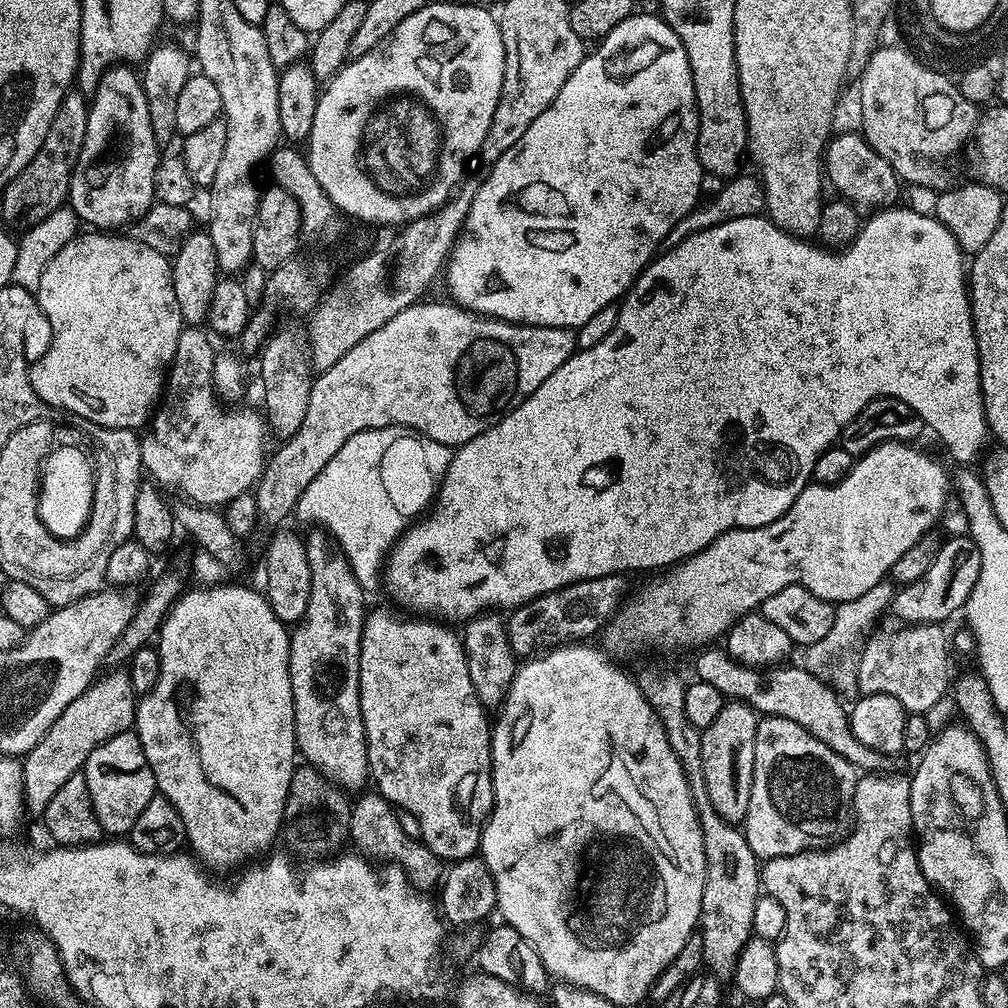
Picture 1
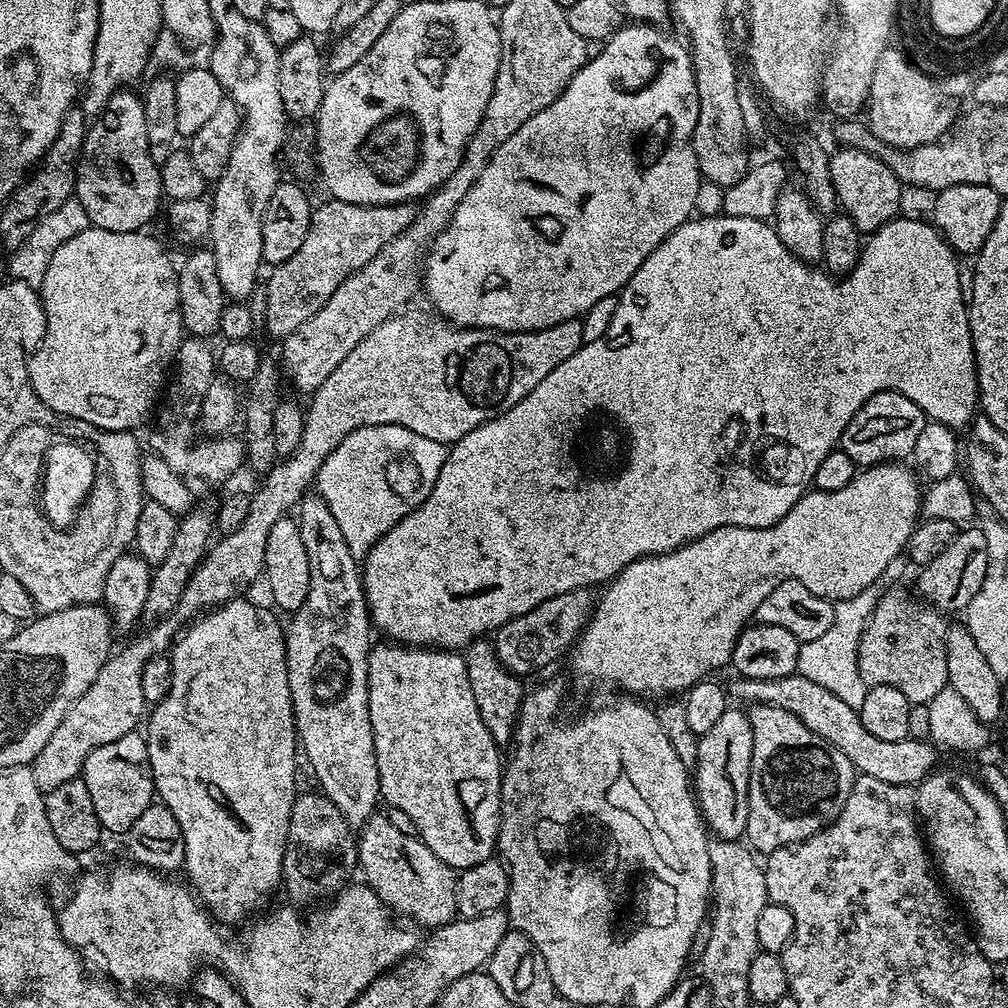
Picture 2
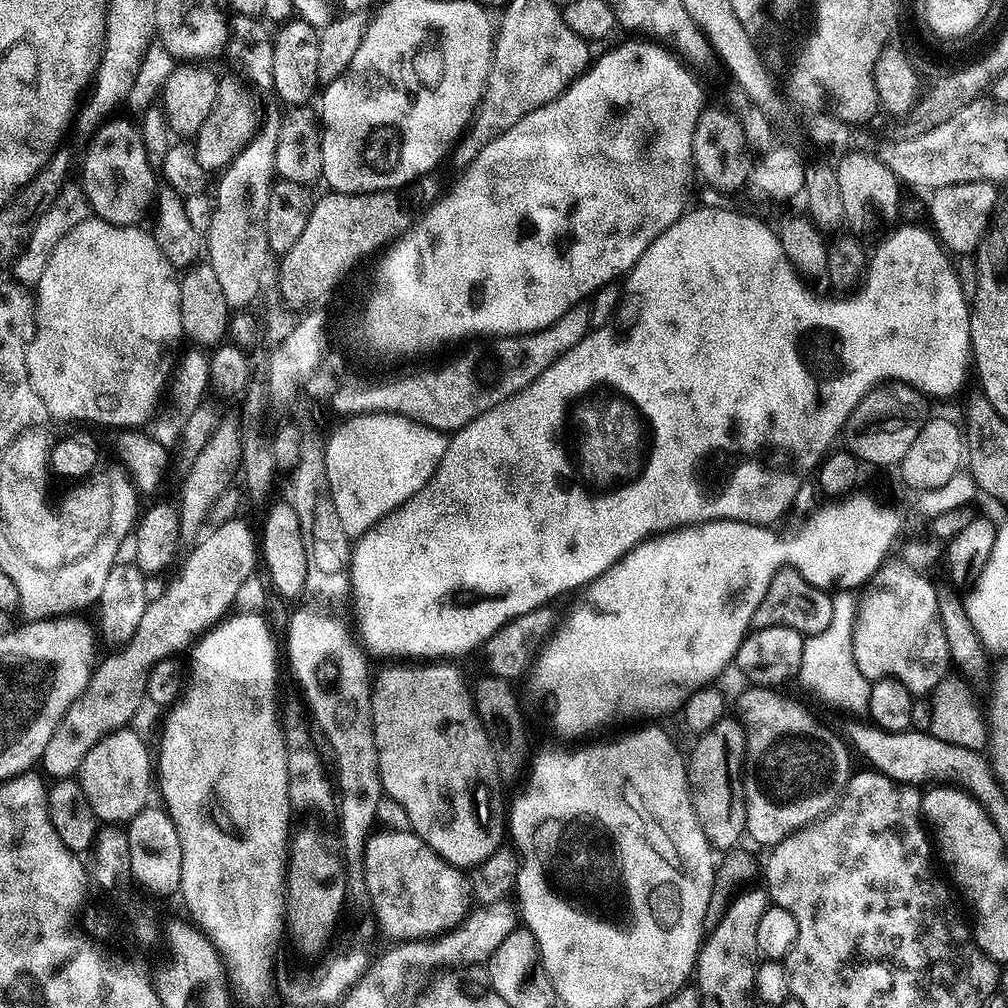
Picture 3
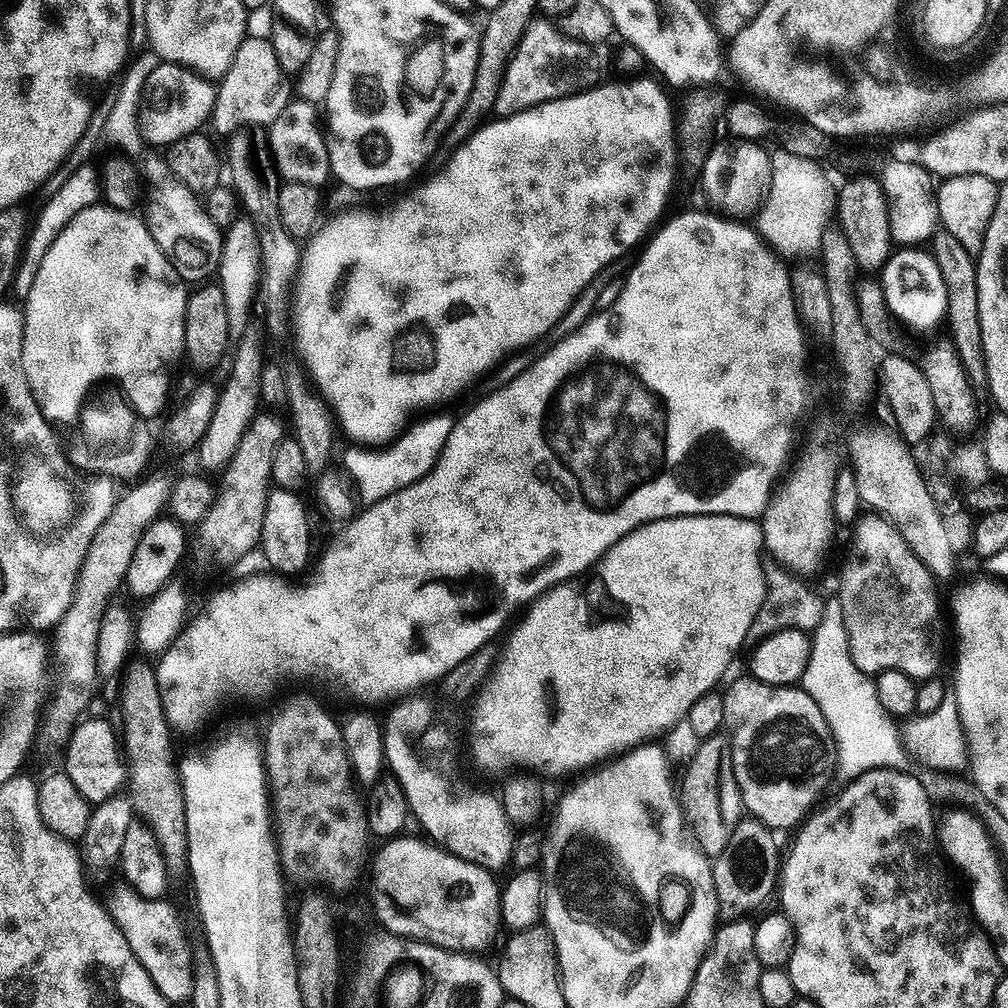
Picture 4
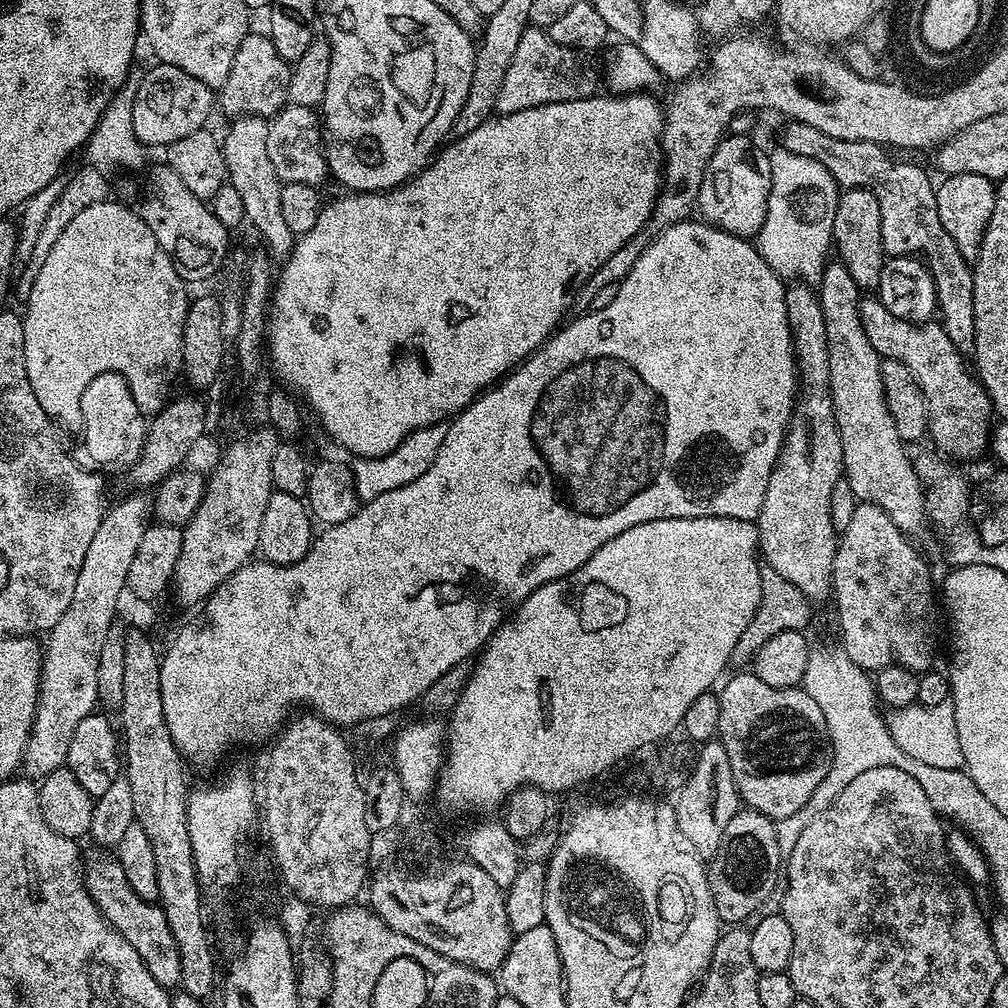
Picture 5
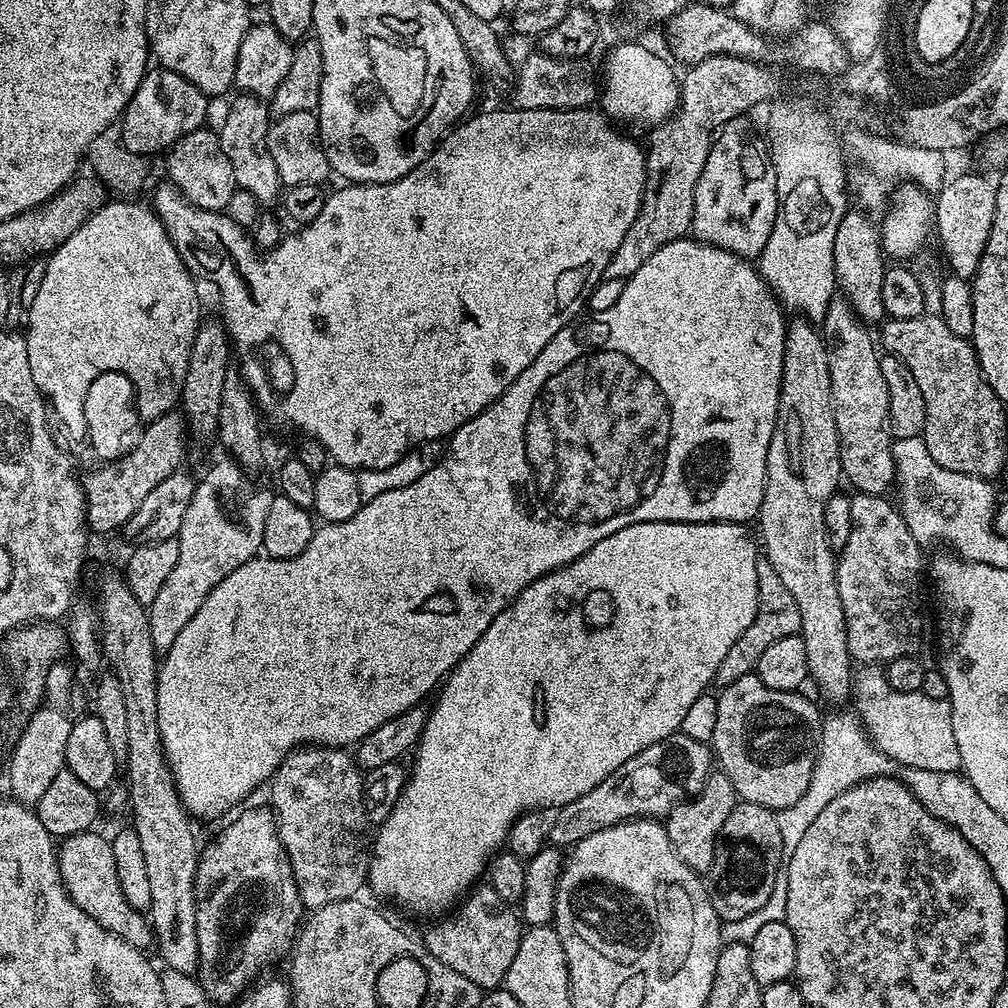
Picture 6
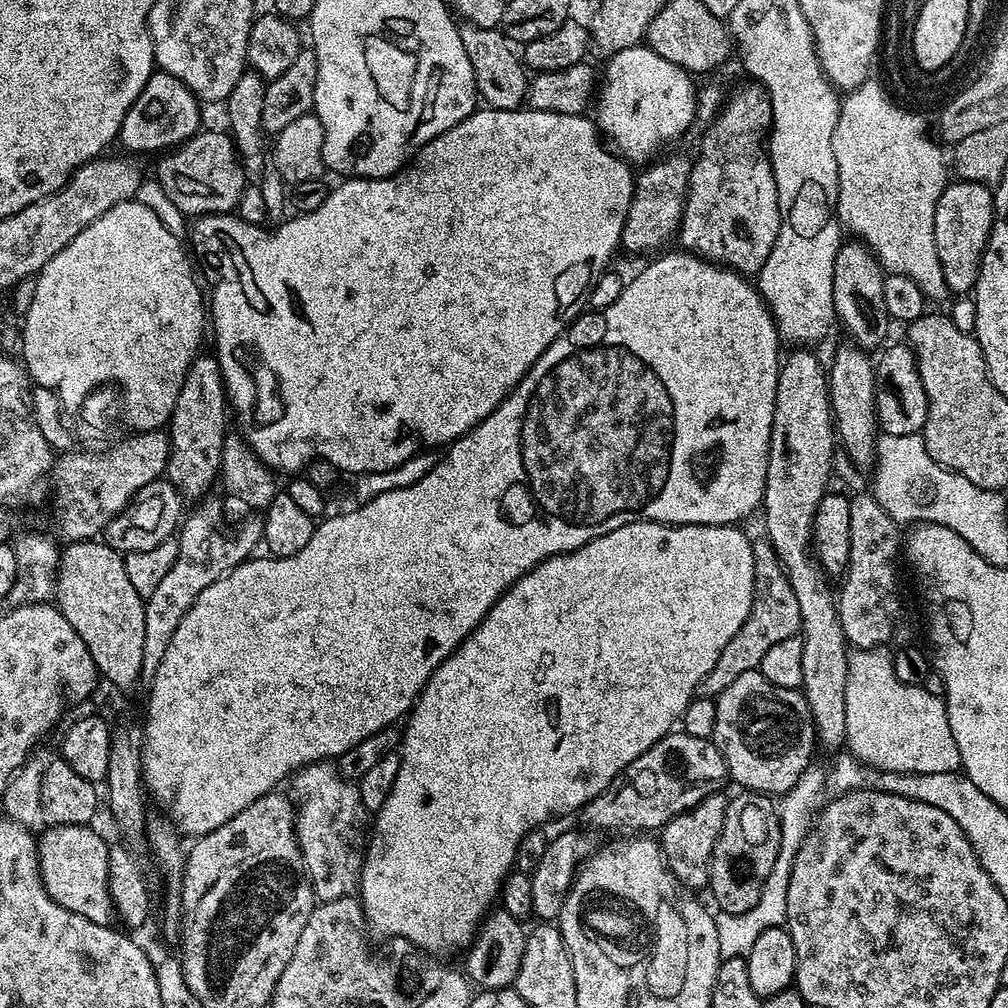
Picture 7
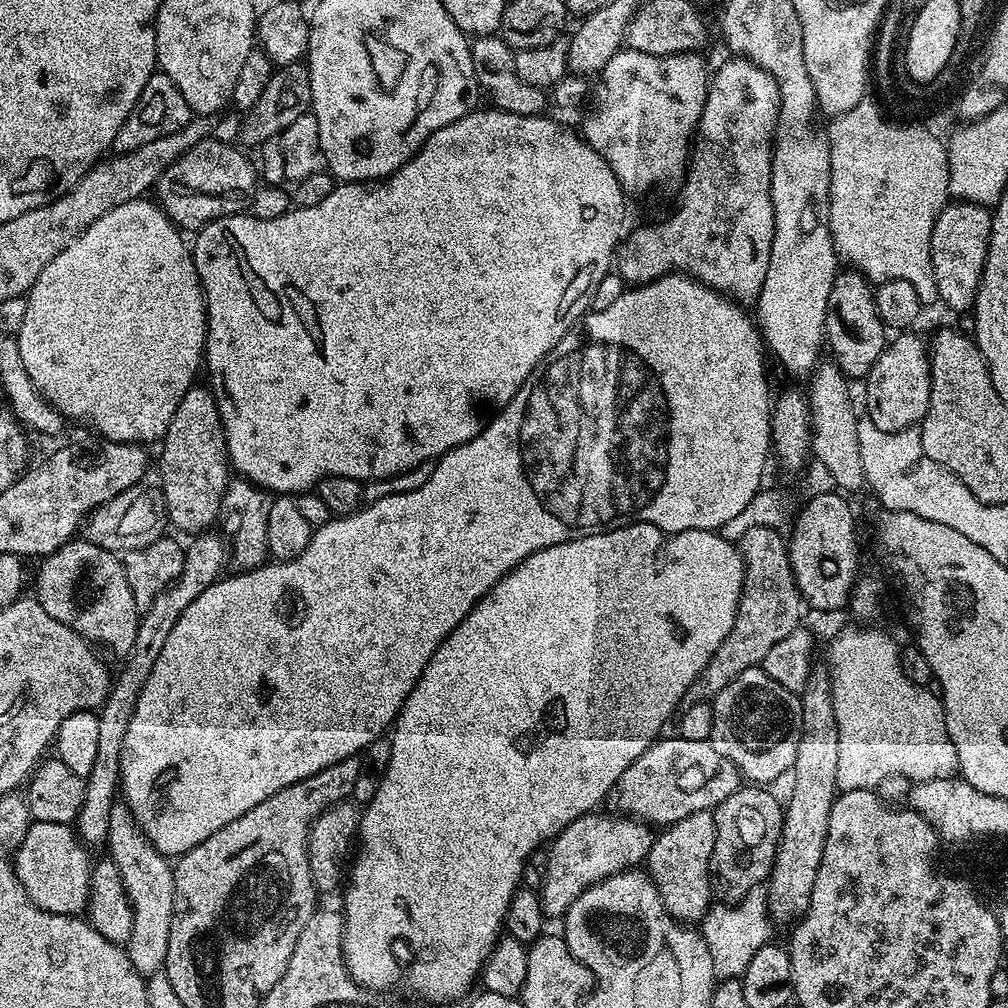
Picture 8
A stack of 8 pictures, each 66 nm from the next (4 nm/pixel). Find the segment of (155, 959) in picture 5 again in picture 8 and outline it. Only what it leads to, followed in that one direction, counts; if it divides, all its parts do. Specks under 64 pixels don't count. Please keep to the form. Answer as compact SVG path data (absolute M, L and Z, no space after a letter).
M33 821L23 831L22 841L17 848L12 860L16 877L23 887L33 884L42 892L44 888L48 895L48 911L63 916L75 916L87 909L92 858L89 858L89 851L79 841L71 825Z

